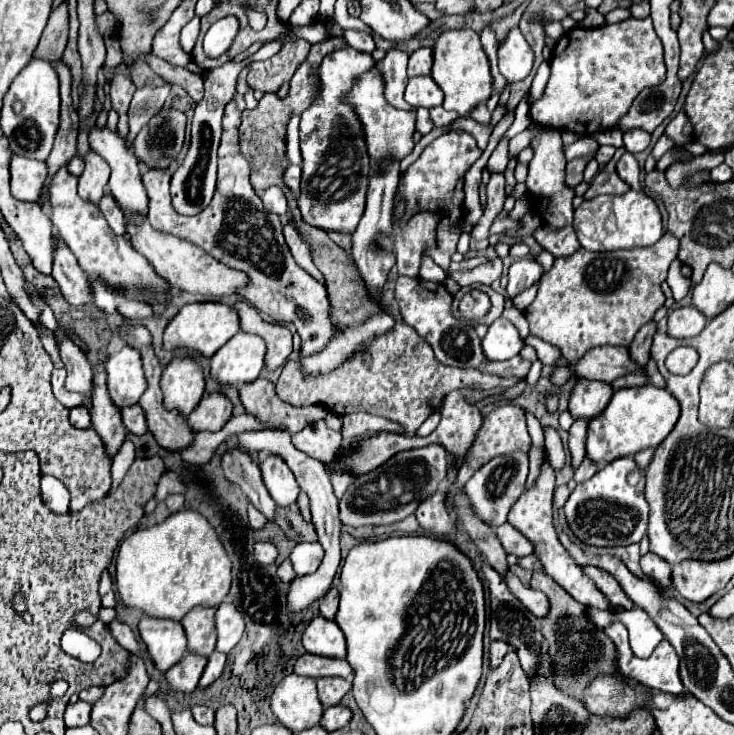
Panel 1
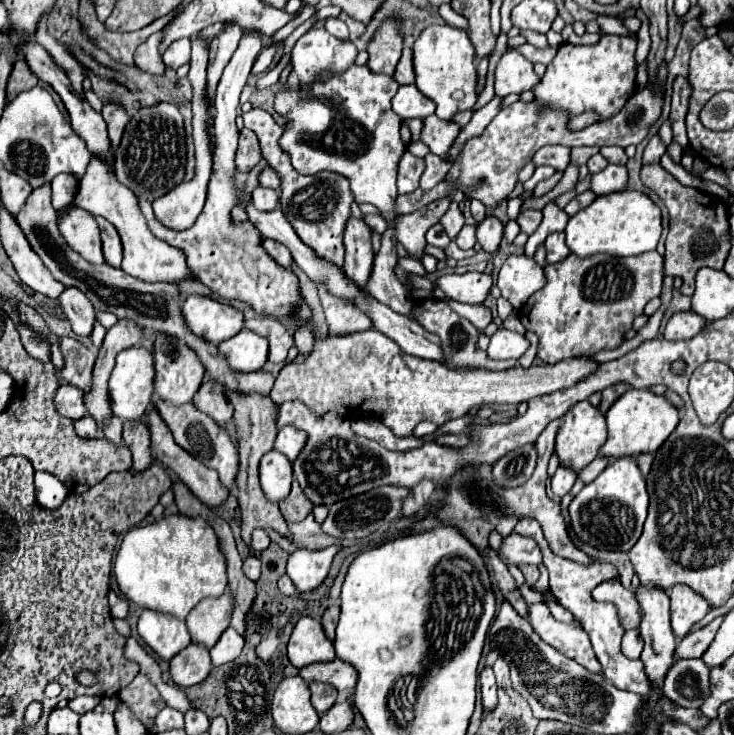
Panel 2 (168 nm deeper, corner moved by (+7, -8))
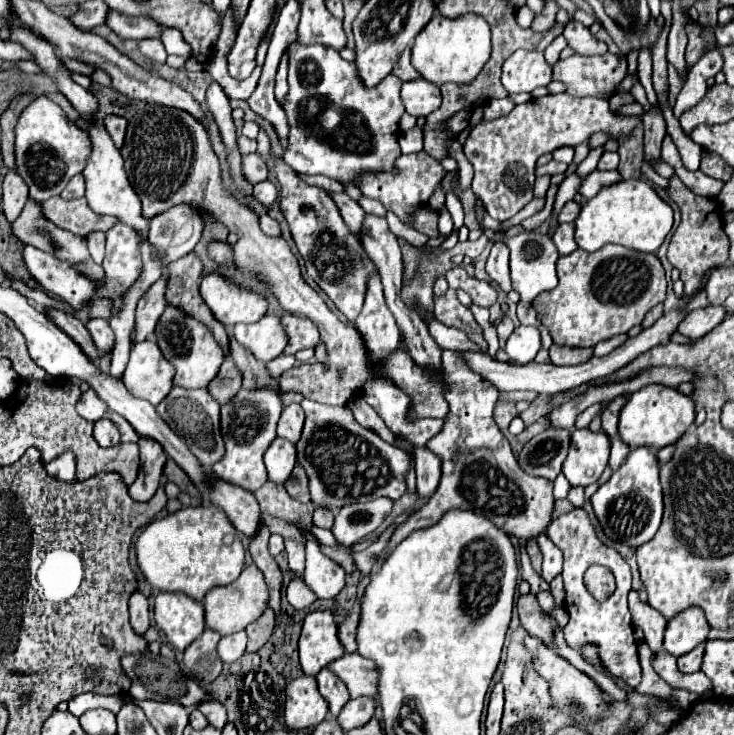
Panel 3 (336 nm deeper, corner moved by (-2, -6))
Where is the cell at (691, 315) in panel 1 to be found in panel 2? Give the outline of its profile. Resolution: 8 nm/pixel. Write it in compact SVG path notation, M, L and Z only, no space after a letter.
M693 310L677 312L667 322L667 328L665 328L663 336L667 340L687 340L687 338L697 336L703 330L705 324L707 324L707 320L703 316L699 316L697 312L693 312Z

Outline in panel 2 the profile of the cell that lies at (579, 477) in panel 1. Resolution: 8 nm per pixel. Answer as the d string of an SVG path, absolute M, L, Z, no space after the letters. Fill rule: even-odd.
M587 400L585 402L579 402L575 404L565 416L563 416L563 424L557 432L557 442L555 442L555 454L559 458L559 464L561 466L569 466L573 472L579 472L579 478L589 484L593 482L599 472L609 464L609 458L607 456L597 456L599 454L599 448L601 444L605 444L607 440L607 426L605 426L605 416L595 408L591 406ZM597 456L597 458L595 458ZM595 458L595 460L593 460ZM593 460L593 462L591 462ZM591 462L591 464L589 464ZM589 464L589 466L587 466ZM587 466L587 468L585 468Z

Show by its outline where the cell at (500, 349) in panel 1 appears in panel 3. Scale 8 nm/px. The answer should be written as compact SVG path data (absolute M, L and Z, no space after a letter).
M518 326L506 340L506 354L512 362L526 364L536 358L540 350L540 332L534 326Z

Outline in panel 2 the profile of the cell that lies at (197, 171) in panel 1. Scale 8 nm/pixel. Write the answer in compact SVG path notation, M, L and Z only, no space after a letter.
M191 38L191 70L189 70L189 80L193 86L193 140L195 140L195 156L197 156L197 166L195 166L195 178L193 182L183 182L171 192L167 192L163 198L153 202L153 214L157 220L169 228L169 230L185 230L191 228L197 220L197 216L203 210L205 196L207 196L207 184L211 176L211 152L209 152L209 136L205 132L205 120L209 114L207 106L207 96L205 96L205 72L207 72L207 42L203 38Z

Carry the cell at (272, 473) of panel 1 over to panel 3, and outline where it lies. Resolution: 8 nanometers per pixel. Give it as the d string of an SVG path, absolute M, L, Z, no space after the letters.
M276 438L264 454L264 464L268 470L268 480L276 484L286 484L296 466L296 448L292 442Z

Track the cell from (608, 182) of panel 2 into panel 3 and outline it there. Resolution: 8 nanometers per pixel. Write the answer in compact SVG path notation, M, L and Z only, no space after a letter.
M594 170L592 174L588 174L588 176L582 180L578 192L582 194L584 200L590 200L590 198L594 198L602 188L612 186L612 184L616 184L616 182L620 182L620 180L622 180L622 176L620 176L618 170L608 170L608 172Z

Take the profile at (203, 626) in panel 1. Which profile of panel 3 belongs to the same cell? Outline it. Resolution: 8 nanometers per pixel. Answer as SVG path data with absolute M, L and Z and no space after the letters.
M246 566L242 574L228 586L214 588L204 596L204 612L206 612L206 626L210 630L216 630L220 636L228 636L232 632L244 630L250 622L254 622L262 612L268 602L268 590L266 582L262 578L262 572L258 566Z

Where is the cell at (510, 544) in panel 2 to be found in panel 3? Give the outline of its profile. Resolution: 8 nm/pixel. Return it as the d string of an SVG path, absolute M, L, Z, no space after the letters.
M538 534L536 542L544 554L544 564L542 564L542 578L550 582L554 576L562 572L562 552L546 538L546 534Z

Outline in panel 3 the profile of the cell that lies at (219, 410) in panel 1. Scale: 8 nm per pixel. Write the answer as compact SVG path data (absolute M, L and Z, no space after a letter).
M226 358L222 364L222 370L214 376L214 382L210 382L208 392L220 406L224 406L234 400L240 388L242 388L242 376L238 374L238 368L234 366L234 362Z

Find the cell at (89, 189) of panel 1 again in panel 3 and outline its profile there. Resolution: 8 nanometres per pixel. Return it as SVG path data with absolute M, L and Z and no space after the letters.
M38 96L22 110L14 132L14 152L18 168L16 172L24 178L30 188L30 198L36 202L46 202L52 196L60 195L66 182L74 174L82 173L92 152L92 142L86 130L68 120L66 112L48 96Z

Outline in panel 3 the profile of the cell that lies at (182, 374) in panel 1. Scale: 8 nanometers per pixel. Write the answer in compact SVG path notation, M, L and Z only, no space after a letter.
M166 306L162 318L158 320L156 342L164 358L176 368L174 386L180 388L206 388L224 362L222 348L218 346L218 342L214 342L214 338L210 338L210 334L206 334L206 326L198 326L198 322L186 318L186 314L178 314L178 310L170 306Z

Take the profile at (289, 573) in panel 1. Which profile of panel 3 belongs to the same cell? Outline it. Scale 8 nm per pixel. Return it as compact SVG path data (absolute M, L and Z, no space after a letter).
M292 578L290 580L290 584L286 588L286 596L288 596L288 602L296 610L302 610L302 608L310 606L316 600L316 594L306 586L306 582L302 578Z

